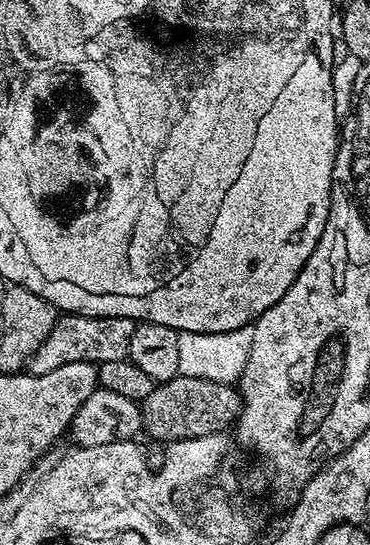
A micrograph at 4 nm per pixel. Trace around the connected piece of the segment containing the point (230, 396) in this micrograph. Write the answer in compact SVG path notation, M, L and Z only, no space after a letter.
M177 376L170 381L155 384L152 395L148 395L148 399L141 402L141 407L145 436L150 436L154 441L169 443L225 434L225 429L235 424L240 398L233 384Z

